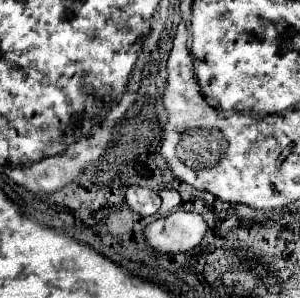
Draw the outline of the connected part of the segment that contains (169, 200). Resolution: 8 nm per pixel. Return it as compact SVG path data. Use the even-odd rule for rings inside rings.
M163 189L163 191L159 191L159 197L163 199L161 209L159 209L159 215L167 215L167 213L171 213L171 211L181 203L179 193L173 191L173 189Z

